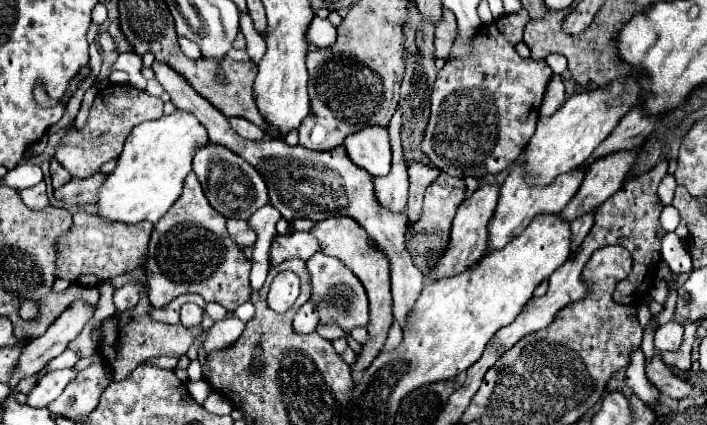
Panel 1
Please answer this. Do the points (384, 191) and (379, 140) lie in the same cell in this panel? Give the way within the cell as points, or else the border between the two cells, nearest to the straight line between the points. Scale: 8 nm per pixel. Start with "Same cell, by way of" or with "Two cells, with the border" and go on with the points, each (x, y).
Two cells, with the border (374, 177), (387, 176), (387, 174), (389, 174), (389, 172), (391, 171), (392, 148), (390, 145), (390, 136), (388, 134), (387, 127)

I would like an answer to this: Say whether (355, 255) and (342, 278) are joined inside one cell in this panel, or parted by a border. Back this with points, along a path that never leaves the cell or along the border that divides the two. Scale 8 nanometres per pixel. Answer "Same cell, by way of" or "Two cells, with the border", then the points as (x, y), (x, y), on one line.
Two cells, with the border (320, 251), (338, 258), (363, 283), (369, 303), (369, 323), (366, 327)

